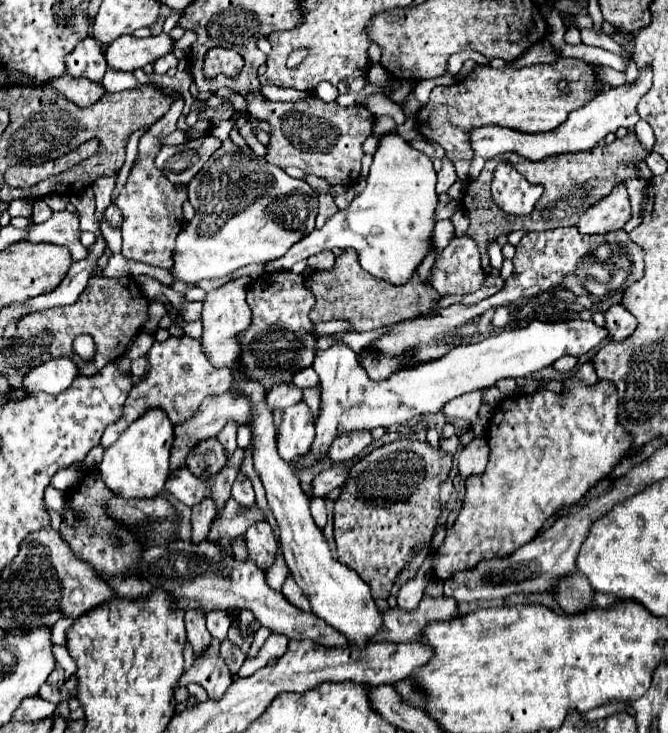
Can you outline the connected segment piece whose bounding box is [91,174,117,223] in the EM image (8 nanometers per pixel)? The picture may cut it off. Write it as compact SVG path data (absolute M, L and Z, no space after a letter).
M117 174L110 177L100 177L92 184L92 189L95 195L96 210L95 218L99 223L104 215L106 208L111 204L111 194L115 188Z

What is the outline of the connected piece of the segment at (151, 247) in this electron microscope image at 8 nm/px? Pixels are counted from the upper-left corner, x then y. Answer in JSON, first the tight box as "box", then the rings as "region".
{"box":[117,95,187,269],"region":[[[171,95],[173,105],[165,113],[165,117],[157,123],[151,125],[151,129],[141,137],[139,143],[139,161],[131,169],[129,179],[123,187],[123,191],[117,197],[117,207],[123,213],[123,257],[149,263],[161,269],[171,269],[173,267],[173,251],[175,251],[175,237],[185,225],[185,217],[181,213],[181,205],[187,201],[187,186],[183,186],[175,191],[175,185],[167,181],[167,177],[153,165],[155,155],[159,153],[161,145],[159,141],[175,131],[175,123],[181,115],[183,109],[183,97],[181,95]]]}

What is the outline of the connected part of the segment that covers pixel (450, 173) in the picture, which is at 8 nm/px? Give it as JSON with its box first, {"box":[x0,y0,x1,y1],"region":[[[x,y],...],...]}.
{"box":[437,159,457,193],"region":[[[443,159],[443,169],[437,173],[437,193],[447,193],[449,187],[455,183],[457,175],[453,169],[453,163],[449,159]]]}

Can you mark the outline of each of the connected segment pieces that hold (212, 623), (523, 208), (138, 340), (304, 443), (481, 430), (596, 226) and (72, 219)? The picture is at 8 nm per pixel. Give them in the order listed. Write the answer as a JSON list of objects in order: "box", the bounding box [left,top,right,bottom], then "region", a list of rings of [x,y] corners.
[{"box":[207,611,231,641],"region":[[[209,611],[207,613],[207,631],[211,633],[211,637],[223,641],[227,637],[227,629],[229,629],[231,621],[229,621],[229,615],[227,611]]]},{"box":[491,163,541,215],"region":[[[499,163],[491,183],[495,203],[513,215],[529,215],[541,197],[541,185],[529,185],[509,163]]]},{"box":[127,331,155,359],"region":[[[141,331],[141,333],[131,341],[131,345],[129,345],[129,349],[127,349],[127,357],[129,357],[129,359],[137,359],[137,357],[147,355],[147,351],[149,351],[151,345],[153,345],[153,341],[155,341],[155,337],[153,337],[151,333]]]},{"box":[277,403,315,461],"region":[[[307,403],[287,407],[277,431],[277,449],[285,461],[306,454],[315,438],[315,418]]]},{"box":[443,389,485,439],"region":[[[485,389],[465,393],[465,395],[461,395],[461,397],[453,399],[453,401],[449,401],[449,403],[443,407],[443,415],[445,415],[445,417],[459,417],[459,419],[471,421],[475,437],[481,437],[481,439],[485,439],[485,423],[479,419],[477,411],[479,411],[483,393],[485,393]]]},{"box":[577,185,631,235],"region":[[[615,185],[613,191],[603,197],[599,203],[589,207],[579,223],[577,229],[583,235],[597,235],[623,229],[623,225],[631,219],[631,205],[625,185]]]},{"box":[25,211,87,261],"region":[[[69,211],[53,213],[47,221],[35,223],[29,221],[29,233],[25,241],[29,243],[53,243],[69,247],[73,261],[81,261],[87,257],[87,249],[79,241],[79,215],[71,215]]]}]

